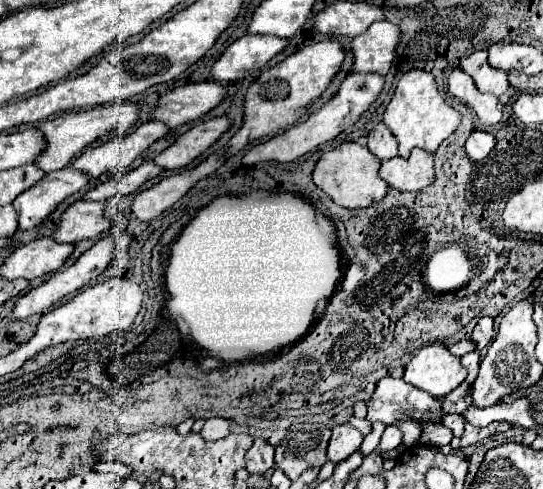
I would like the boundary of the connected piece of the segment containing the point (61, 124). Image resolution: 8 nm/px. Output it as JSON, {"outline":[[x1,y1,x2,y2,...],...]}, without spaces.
{"outline":[[128,101,116,102,108,106,97,106,93,110,79,110,79,112,65,112,53,120,47,120,39,126,39,130,45,134,47,140,47,148,41,154,41,158,35,162,37,166,41,166,41,170,45,172,55,172,61,170,65,166,69,166,71,158,83,150,85,146,89,146,91,142,99,140,103,134,114,131,114,133,122,137,137,122,141,112,139,104]]}

